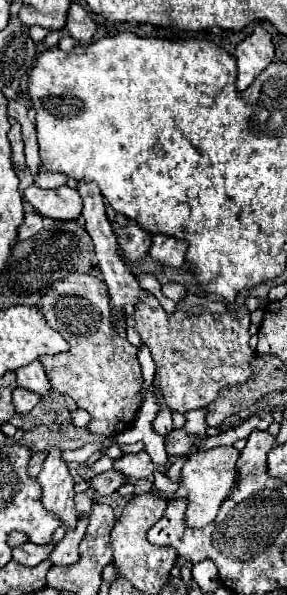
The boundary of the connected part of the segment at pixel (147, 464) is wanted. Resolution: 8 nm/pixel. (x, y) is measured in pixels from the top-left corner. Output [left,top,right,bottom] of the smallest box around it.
[115,450,169,480]

